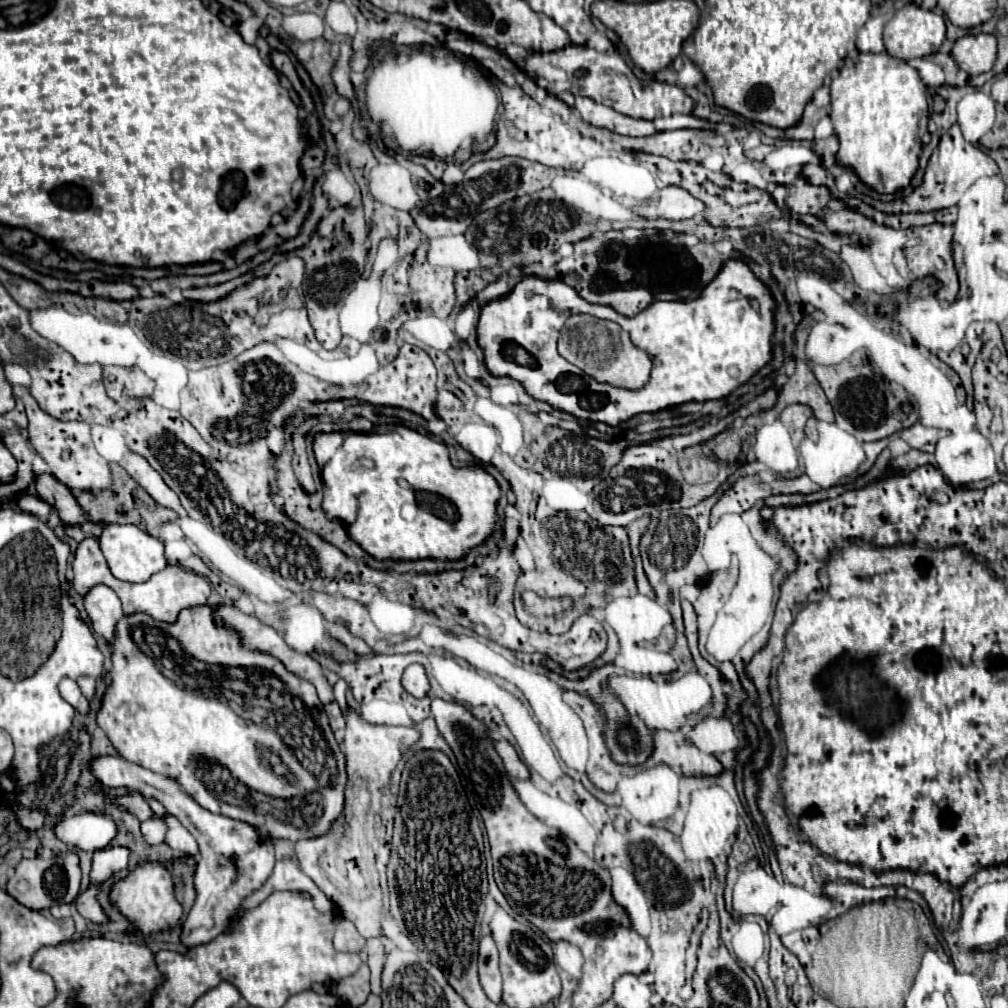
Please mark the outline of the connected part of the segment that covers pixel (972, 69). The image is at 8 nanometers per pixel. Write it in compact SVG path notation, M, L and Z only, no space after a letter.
M967 34L955 42L951 56L969 76L989 72L997 58L997 40L991 34Z

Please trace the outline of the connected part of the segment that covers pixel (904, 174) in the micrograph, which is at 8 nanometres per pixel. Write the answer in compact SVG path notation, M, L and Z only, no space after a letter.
M857 54L851 60L851 66L839 70L839 74L831 82L831 120L835 126L835 134L839 138L837 162L841 166L851 168L859 180L883 194L893 194L905 186L909 186L917 166L919 152L923 146L923 136L927 132L929 120L929 104L927 104L927 86L919 78L917 70L907 62L891 58L889 54Z

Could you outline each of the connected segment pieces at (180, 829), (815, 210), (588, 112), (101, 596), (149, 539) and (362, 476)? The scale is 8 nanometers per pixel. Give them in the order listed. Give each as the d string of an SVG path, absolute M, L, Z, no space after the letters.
M165 814L163 820L167 824L165 842L171 848L175 848L175 850L181 850L181 852L187 852L187 854L197 856L199 854L199 846L197 846L197 840L191 836L191 832L175 816L171 816L171 814Z
M809 182L791 188L785 198L785 208L791 214L819 214L831 200L831 194L825 186L813 186Z
M583 96L575 98L575 110L591 126L607 128L607 130L623 134L623 136L651 136L657 132L651 120L635 120L635 118L623 116L623 114L615 112L613 108L597 104Z
M97 586L85 596L85 610L93 622L93 630L101 634L107 642L113 642L115 626L123 618L117 594L111 588Z
M109 524L109 526L105 526L105 530L99 538L99 544L101 544L103 556L113 572L113 576L117 576L119 580L125 580L125 582L145 582L153 574L161 572L167 566L163 544L155 536L143 532L141 528L137 528L133 524L125 524L125 526Z
M381 424L367 434L321 432L313 438L313 452L323 476L321 506L327 518L349 518L345 524L347 534L377 560L459 560L493 532L493 524L497 520L495 506L501 496L495 478L483 468L455 468L449 462L447 446L431 440L429 436L399 424Z

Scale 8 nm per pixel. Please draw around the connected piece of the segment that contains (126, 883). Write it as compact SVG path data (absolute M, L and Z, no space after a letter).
M143 864L135 872L131 872L125 880L117 882L115 890L111 892L113 902L117 908L145 934L169 930L181 918L181 904L175 898L175 882L169 872L161 864Z

